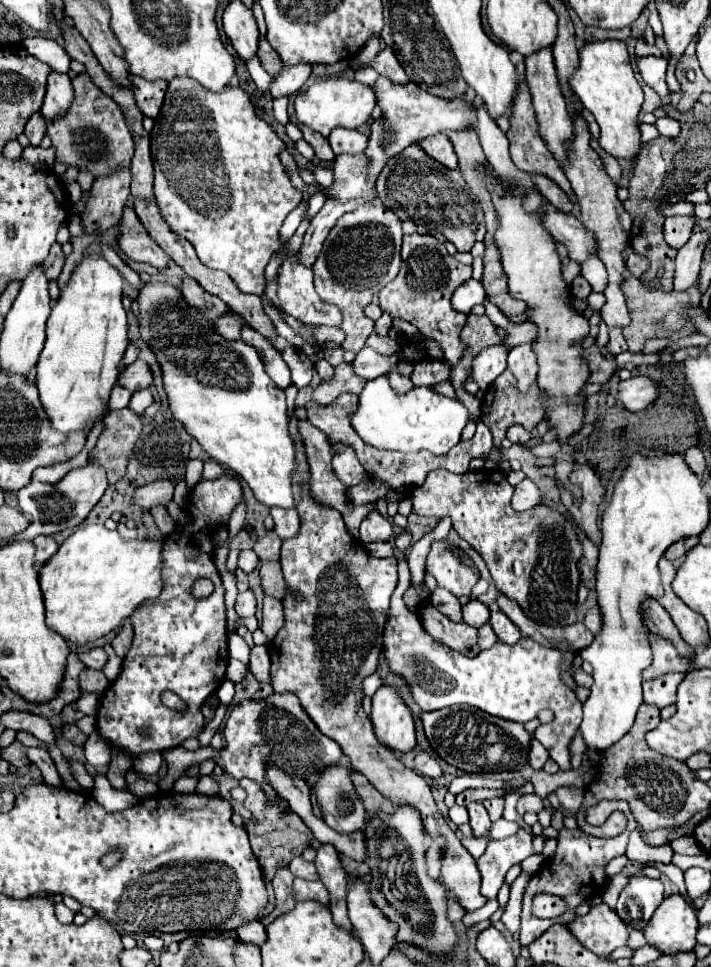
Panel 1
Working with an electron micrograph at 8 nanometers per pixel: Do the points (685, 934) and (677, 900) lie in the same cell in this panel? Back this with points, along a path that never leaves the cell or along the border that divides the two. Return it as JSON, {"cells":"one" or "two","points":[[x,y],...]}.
{"cells":"one","points":[[683,934]]}

